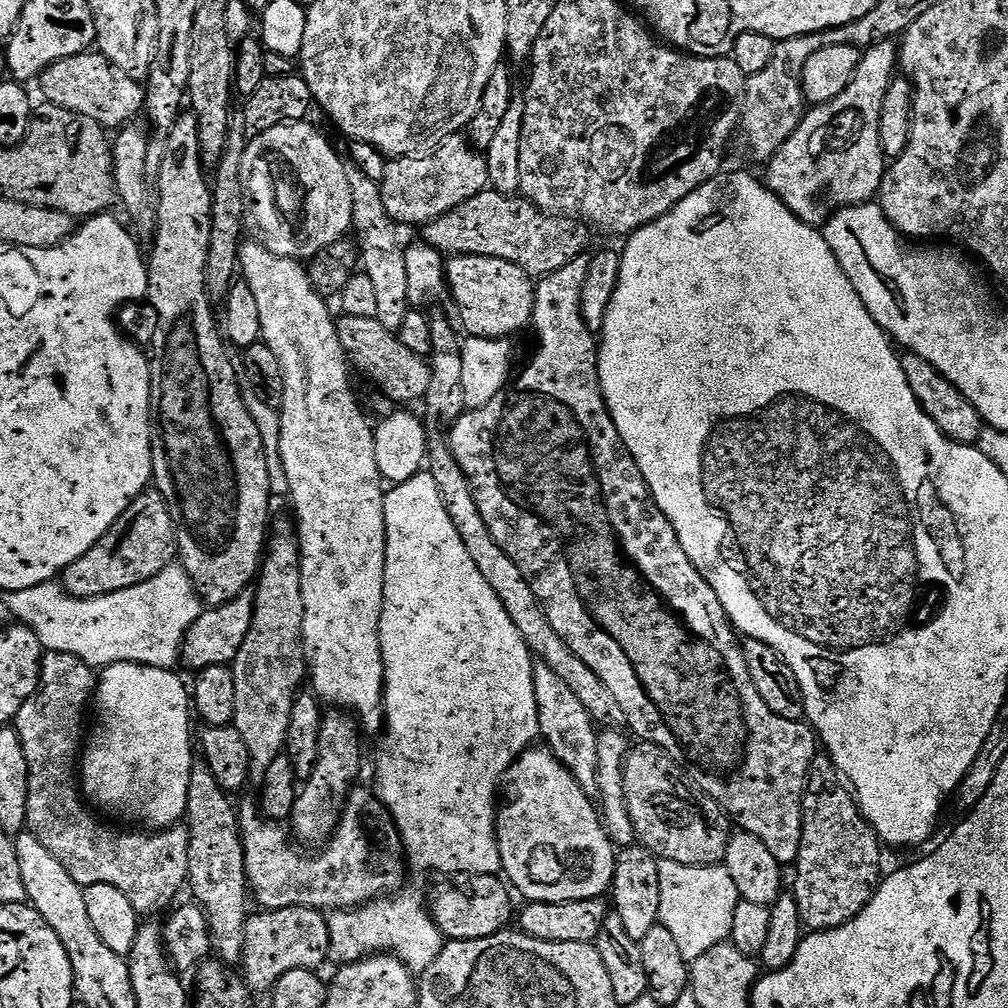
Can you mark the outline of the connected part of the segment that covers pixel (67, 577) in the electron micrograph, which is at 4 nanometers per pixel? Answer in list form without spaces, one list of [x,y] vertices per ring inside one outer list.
[[[145,490],[130,502],[130,506],[126,506],[107,534],[62,573],[62,587],[83,600],[114,594],[118,590],[138,586],[154,578],[154,574],[162,574],[162,570],[166,570],[177,556],[176,528],[166,506],[166,498],[162,498],[158,491]]]

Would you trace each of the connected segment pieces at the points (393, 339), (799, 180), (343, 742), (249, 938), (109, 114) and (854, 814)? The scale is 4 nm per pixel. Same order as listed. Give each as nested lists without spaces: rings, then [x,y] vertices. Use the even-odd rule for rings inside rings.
[[[341,315],[336,320],[338,342],[342,342],[344,355],[348,357],[349,365],[356,368],[385,396],[393,400],[396,406],[412,406],[415,402],[423,401],[426,386],[430,384],[432,369],[425,357],[414,354],[402,346],[399,335],[388,332],[376,318],[354,318]]]
[[[884,40],[880,44],[875,44],[873,48],[867,49],[861,55],[858,62],[858,70],[854,74],[854,78],[850,82],[850,86],[846,86],[846,90],[842,90],[842,94],[838,94],[838,98],[834,98],[825,104],[817,104],[809,107],[805,111],[802,122],[798,126],[798,130],[794,130],[794,134],[790,134],[788,141],[783,144],[780,149],[776,151],[776,155],[768,161],[766,171],[768,171],[768,178],[766,178],[766,185],[771,192],[782,201],[798,219],[806,224],[813,226],[823,226],[828,223],[828,217],[833,216],[836,212],[840,212],[844,208],[853,208],[859,204],[865,203],[866,198],[872,198],[877,195],[878,190],[884,181],[884,174],[886,171],[886,157],[882,146],[880,145],[880,114],[882,112],[882,102],[886,98],[886,90],[894,79],[894,73],[898,68],[898,44],[896,40]]]
[[[332,710],[320,722],[320,756],[312,771],[312,777],[299,789],[296,805],[290,817],[291,831],[296,831],[297,841],[305,840],[312,846],[323,846],[332,838],[344,802],[360,776],[360,736],[361,729],[351,715]],[[356,780],[356,781],[355,781]]]
[[[273,908],[271,910],[260,910],[249,915],[244,927],[244,958],[242,961],[242,979],[248,985],[249,992],[253,994],[271,993],[272,987],[282,978],[282,974],[290,974],[290,970],[316,970],[321,966],[323,960],[329,959],[328,922],[323,911],[315,908]]]
[[[89,50],[77,56],[62,58],[58,62],[54,62],[47,70],[40,73],[39,84],[40,92],[44,95],[41,97],[47,103],[62,106],[62,110],[70,110],[74,114],[90,118],[105,130],[120,130],[131,125],[134,121],[132,119],[136,115],[139,117],[144,110],[144,90],[141,81],[135,80],[133,76],[128,76],[122,70],[115,68],[98,50]]]
[[[817,755],[804,793],[802,842],[794,865],[794,895],[805,929],[829,932],[853,920],[868,905],[882,879],[880,848],[880,837],[860,812],[855,795],[842,783],[832,759]]]

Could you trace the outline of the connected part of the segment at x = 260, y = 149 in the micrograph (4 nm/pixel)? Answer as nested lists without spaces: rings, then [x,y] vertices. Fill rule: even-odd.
[[[297,122],[295,124],[283,124],[282,126],[274,126],[270,130],[253,135],[248,142],[248,149],[244,151],[242,158],[242,172],[240,181],[244,187],[244,226],[247,235],[251,237],[255,243],[260,244],[266,250],[270,250],[270,254],[281,256],[282,258],[290,258],[301,262],[311,261],[312,257],[318,253],[324,252],[332,244],[337,244],[339,240],[345,239],[349,235],[352,227],[352,203],[350,202],[350,182],[346,182],[346,170],[344,169],[345,161],[340,160],[338,153],[332,149],[332,144],[309,122]]]

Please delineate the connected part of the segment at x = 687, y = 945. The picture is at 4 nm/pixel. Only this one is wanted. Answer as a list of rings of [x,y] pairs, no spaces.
[[[659,859],[659,885],[660,923],[673,935],[682,958],[690,964],[731,937],[734,911],[741,898],[730,872],[722,864],[688,867]]]

